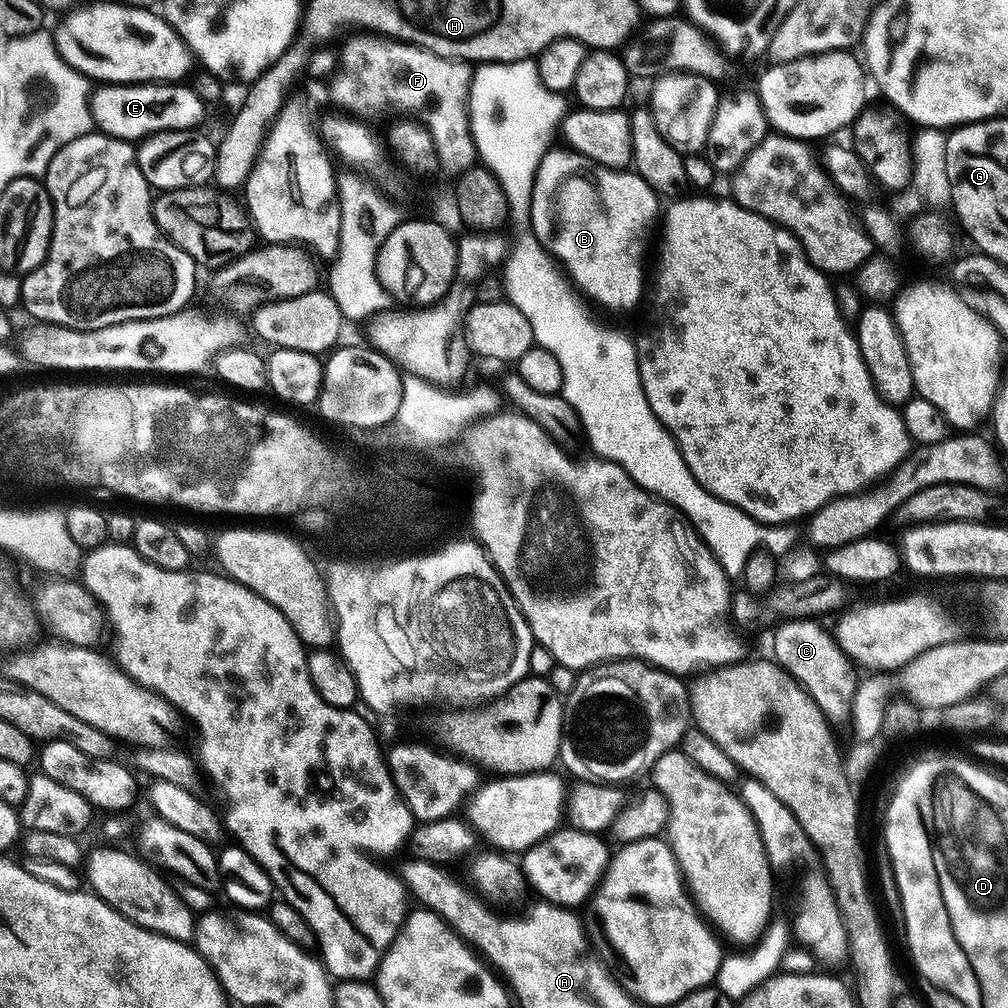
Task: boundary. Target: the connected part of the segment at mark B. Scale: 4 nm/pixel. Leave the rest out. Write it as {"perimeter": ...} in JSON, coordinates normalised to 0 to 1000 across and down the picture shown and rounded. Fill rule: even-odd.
{"perimeter":[[[549,146],[540,154],[532,170],[526,207],[527,233],[555,259],[563,277],[580,295],[583,293],[589,301],[596,302],[607,310],[623,310],[634,300],[635,293],[638,290],[640,293],[641,290],[639,257],[643,254],[647,225],[650,222],[652,225],[653,211],[656,209],[653,191],[636,175],[632,175],[630,170],[602,167],[563,146],[555,146]]]}

